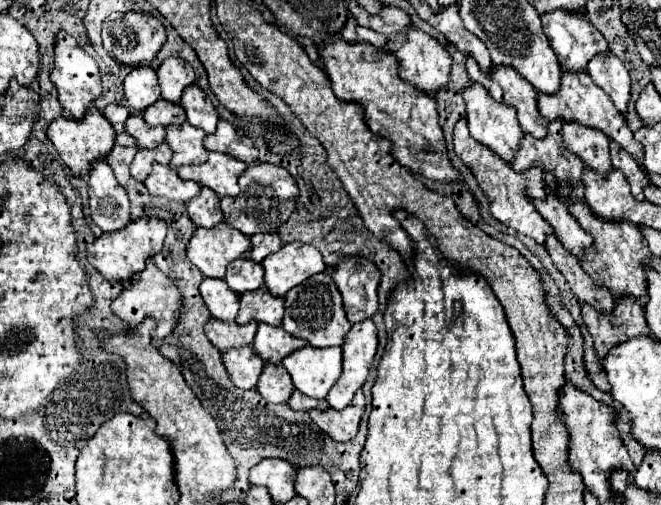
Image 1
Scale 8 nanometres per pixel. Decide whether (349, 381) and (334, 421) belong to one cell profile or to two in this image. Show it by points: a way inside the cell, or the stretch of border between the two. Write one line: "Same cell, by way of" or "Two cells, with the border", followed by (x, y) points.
Two cells, with the border (330, 408), (332, 410), (342, 411), (344, 410), (344, 408), (346, 408), (346, 406), (349, 406), (353, 400)

